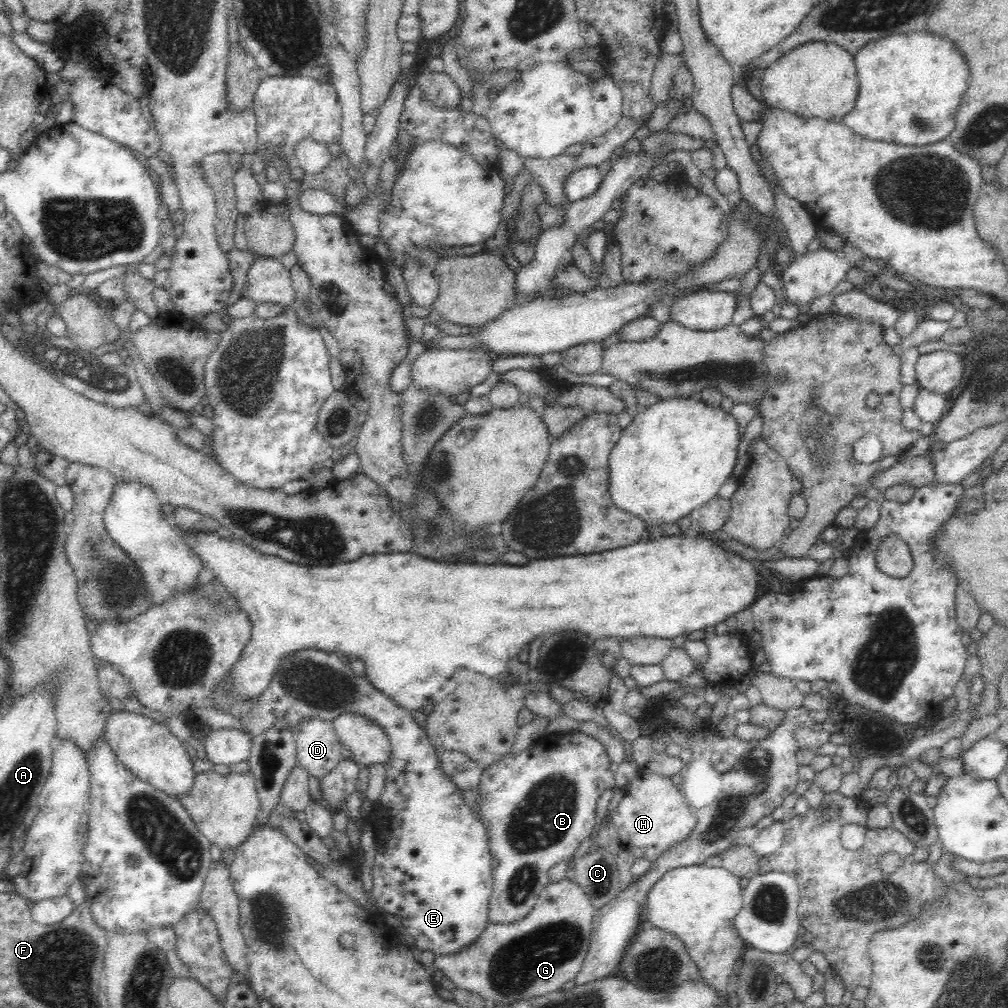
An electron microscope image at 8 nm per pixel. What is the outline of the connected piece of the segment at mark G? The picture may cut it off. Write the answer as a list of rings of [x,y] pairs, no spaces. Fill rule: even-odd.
[[[562,878],[561,882],[550,883],[540,894],[536,906],[520,920],[510,924],[486,922],[484,932],[468,946],[454,954],[436,954],[433,966],[441,970],[444,977],[456,987],[474,993],[485,1000],[487,1005],[509,1005],[518,1001],[529,1001],[545,994],[560,991],[562,986],[573,980],[580,972],[591,943],[592,921],[595,908],[590,897],[574,881]]]

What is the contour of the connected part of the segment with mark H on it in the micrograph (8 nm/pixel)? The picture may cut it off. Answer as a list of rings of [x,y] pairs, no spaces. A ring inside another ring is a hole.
[[[640,768],[638,776],[623,788],[623,798],[611,815],[612,823],[620,835],[623,849],[632,852],[635,860],[656,862],[660,855],[684,842],[697,826],[697,818],[691,813],[678,786],[666,776],[659,776],[648,768]]]

